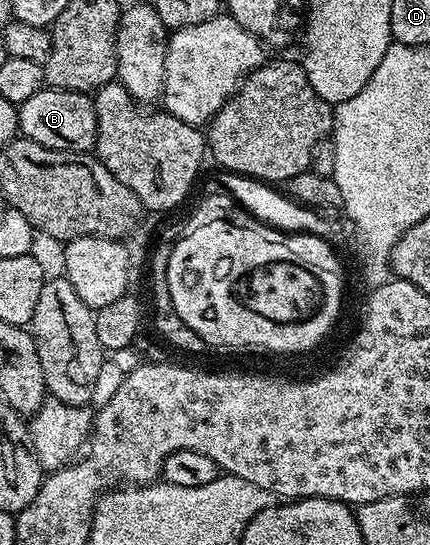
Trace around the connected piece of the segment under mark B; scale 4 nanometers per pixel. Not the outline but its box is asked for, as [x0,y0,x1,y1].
[18,86,96,153]

